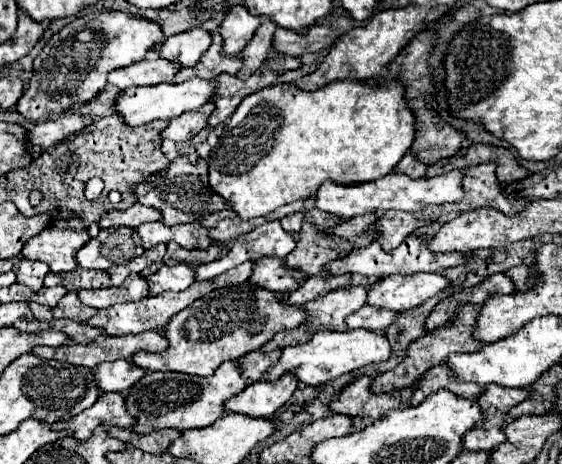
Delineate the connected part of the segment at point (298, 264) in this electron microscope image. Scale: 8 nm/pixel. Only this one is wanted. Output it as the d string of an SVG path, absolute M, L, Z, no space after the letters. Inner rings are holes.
M305 222L297 234L297 248L285 258L289 268L297 268L309 276L323 274L325 268L339 258L353 252L349 240L337 238L335 234L325 234L313 222Z

